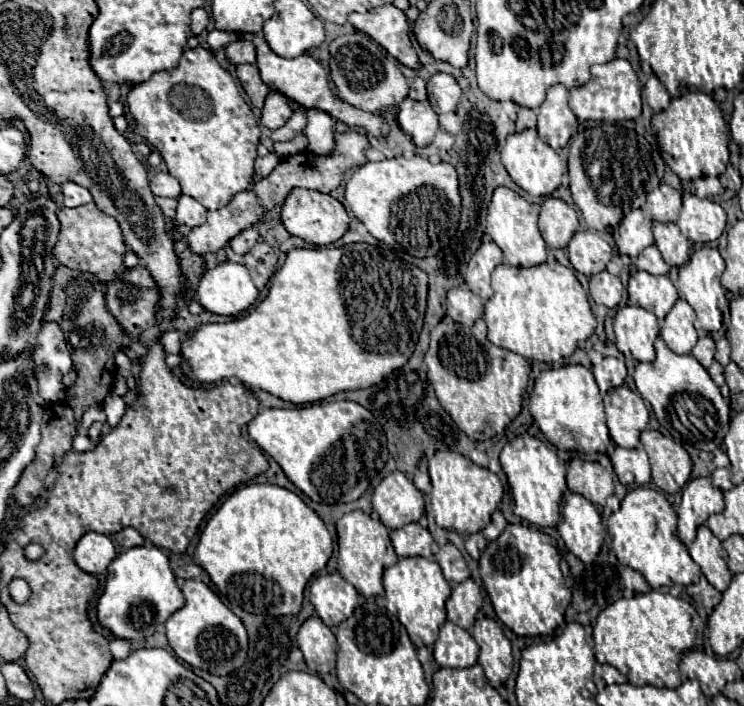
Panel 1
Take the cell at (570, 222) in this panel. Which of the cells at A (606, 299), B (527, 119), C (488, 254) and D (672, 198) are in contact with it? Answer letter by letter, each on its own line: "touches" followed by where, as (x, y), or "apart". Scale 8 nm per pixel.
A: apart
B: apart
C: apart
D: apart

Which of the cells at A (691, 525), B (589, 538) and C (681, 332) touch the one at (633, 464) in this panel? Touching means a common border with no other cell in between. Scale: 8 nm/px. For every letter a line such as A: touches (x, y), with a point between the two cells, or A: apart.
A: apart
B: apart
C: apart

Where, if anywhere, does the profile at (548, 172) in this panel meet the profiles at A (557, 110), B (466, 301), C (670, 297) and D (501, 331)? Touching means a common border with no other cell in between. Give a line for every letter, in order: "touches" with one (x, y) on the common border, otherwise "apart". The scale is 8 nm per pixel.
A: touches (545, 141)
B: apart
C: apart
D: apart

